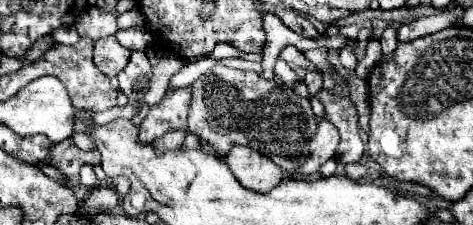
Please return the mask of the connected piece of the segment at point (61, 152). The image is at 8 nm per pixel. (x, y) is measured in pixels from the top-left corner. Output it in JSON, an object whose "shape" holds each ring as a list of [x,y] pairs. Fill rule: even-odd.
{"shape":[[[68,138],[60,144],[54,144],[48,152],[48,158],[50,158],[50,166],[60,170],[70,186],[80,184],[80,168],[84,164],[100,166],[100,152],[98,150],[80,150],[72,142],[72,138]]]}

